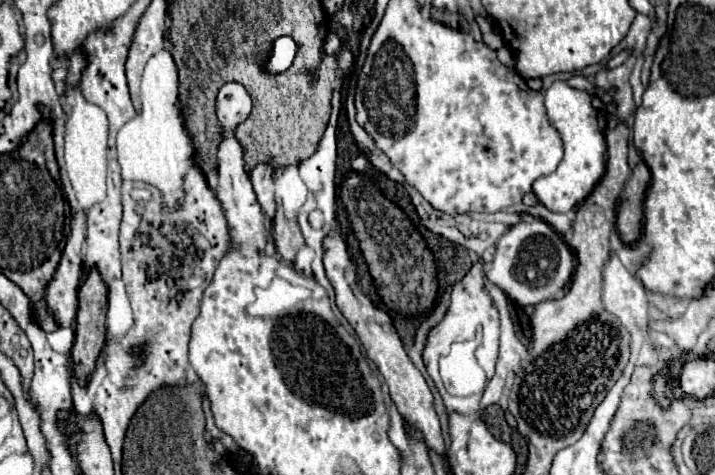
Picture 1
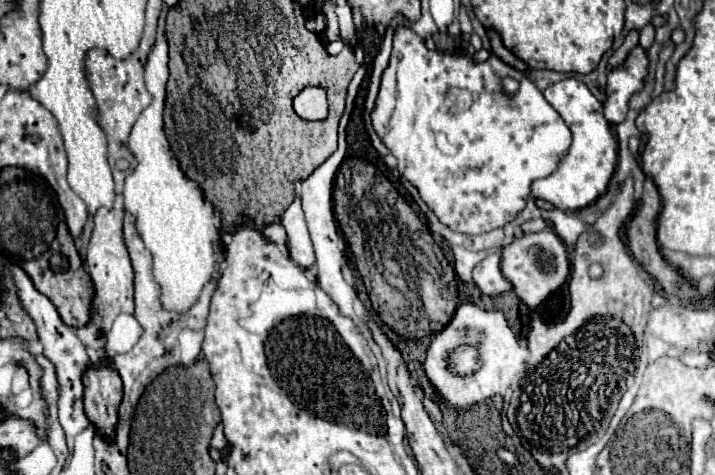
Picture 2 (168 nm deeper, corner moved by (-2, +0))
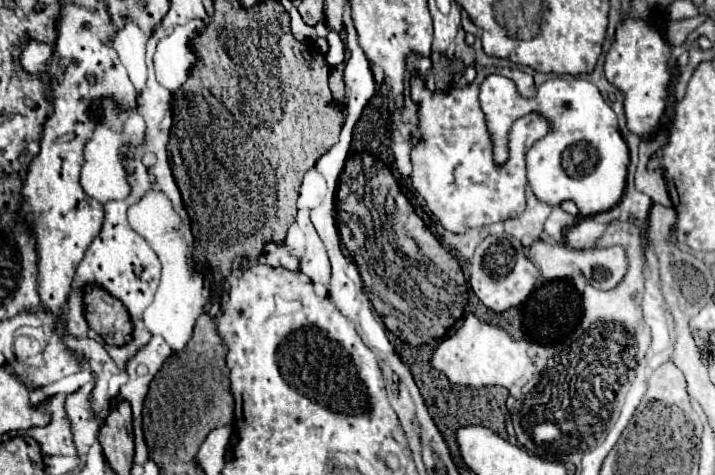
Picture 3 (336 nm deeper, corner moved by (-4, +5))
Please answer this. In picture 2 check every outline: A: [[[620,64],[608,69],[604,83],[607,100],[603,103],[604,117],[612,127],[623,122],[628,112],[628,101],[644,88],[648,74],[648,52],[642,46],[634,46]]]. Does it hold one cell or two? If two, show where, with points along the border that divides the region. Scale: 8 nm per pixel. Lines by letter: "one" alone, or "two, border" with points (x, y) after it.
A: one

